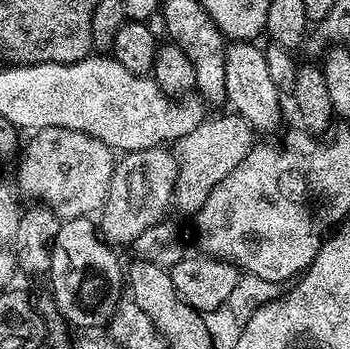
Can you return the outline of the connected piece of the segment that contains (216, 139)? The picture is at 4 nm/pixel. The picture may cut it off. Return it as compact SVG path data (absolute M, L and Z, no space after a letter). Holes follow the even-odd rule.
M235 113L208 117L188 135L180 136L173 142L172 149L179 163L178 179L174 196L175 208L188 215L194 215L206 203L206 198L218 185L238 167L254 144L254 130ZM253 137L253 138L252 138Z

